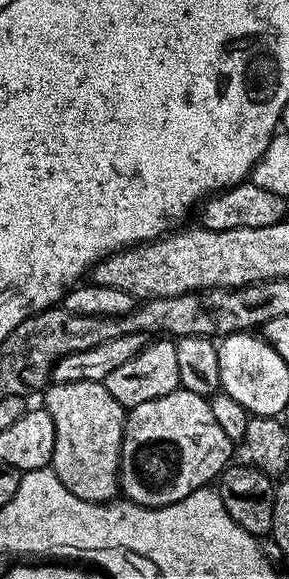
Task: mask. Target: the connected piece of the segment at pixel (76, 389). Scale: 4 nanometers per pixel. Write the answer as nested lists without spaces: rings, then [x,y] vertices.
[[[103,382],[51,383],[42,395],[42,406],[49,417],[53,417],[53,429],[57,429],[51,470],[57,473],[61,485],[65,485],[73,497],[81,497],[81,501],[90,503],[112,502],[121,491],[119,458],[125,408],[113,397],[113,393],[109,393]]]

